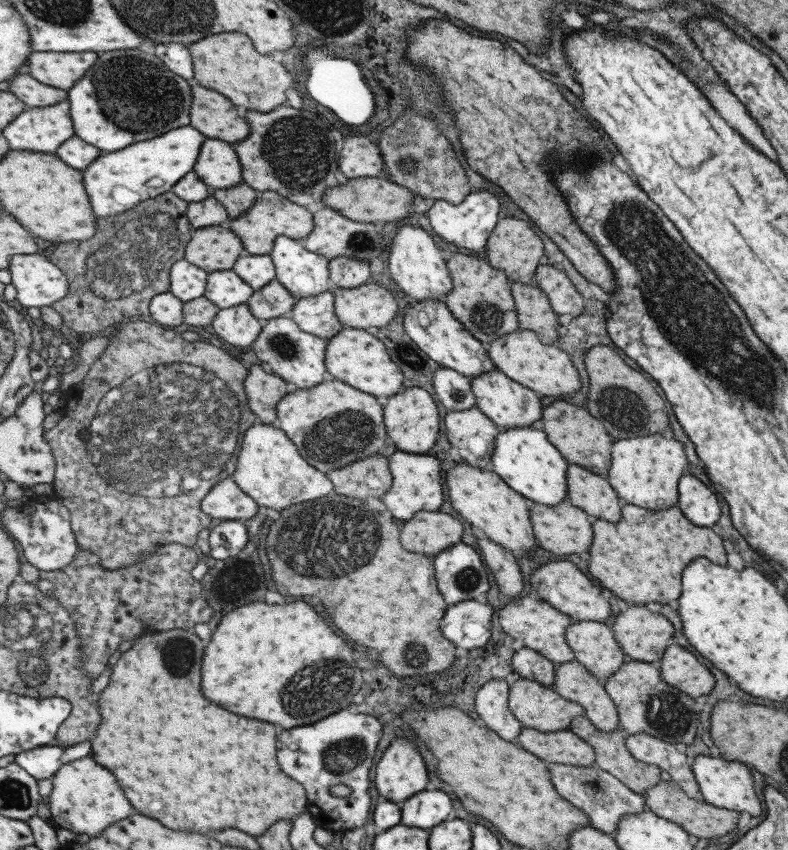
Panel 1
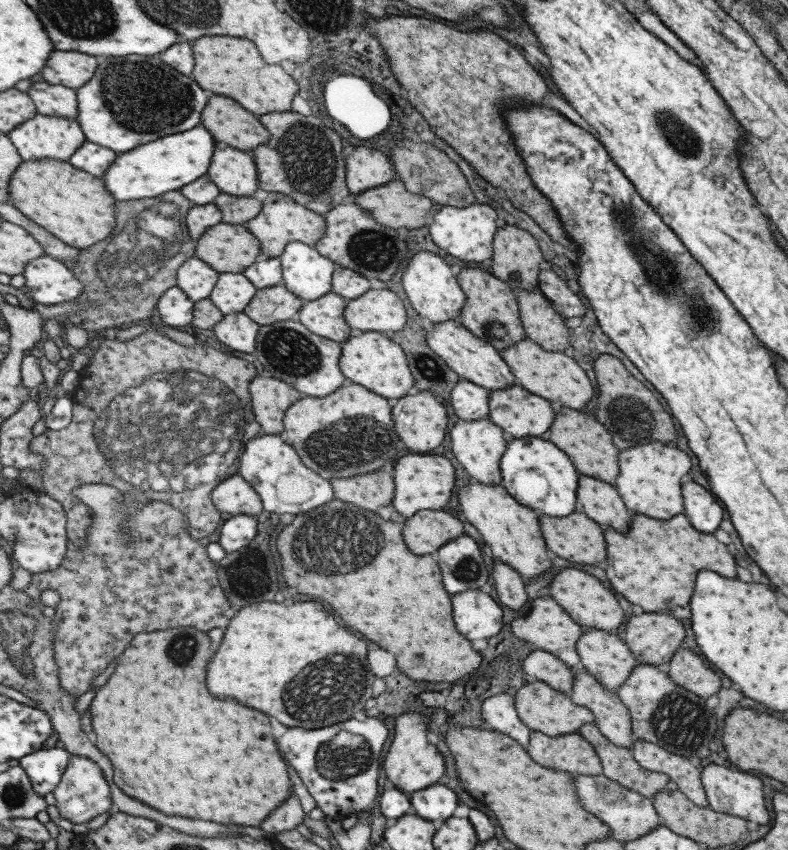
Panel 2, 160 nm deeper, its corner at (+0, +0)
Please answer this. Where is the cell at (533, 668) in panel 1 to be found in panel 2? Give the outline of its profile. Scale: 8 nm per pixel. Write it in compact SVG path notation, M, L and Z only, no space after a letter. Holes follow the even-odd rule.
M535 649L521 661L521 666L525 674L535 676L537 681L548 684L553 690L568 694L572 689L574 674L551 653Z

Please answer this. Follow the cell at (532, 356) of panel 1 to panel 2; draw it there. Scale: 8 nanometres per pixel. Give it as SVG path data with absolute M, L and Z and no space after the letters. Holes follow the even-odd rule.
M524 337L519 342L499 351L501 358L514 376L515 384L528 390L531 394L559 402L561 407L567 406L573 410L582 410L593 396L593 386L587 379L585 372L573 358L563 352L549 352L543 350L537 343Z

